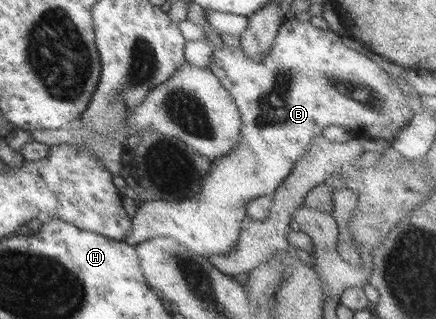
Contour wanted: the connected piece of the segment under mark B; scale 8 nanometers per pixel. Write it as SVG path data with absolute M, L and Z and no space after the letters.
M288 17L283 25L279 28L277 37L275 38L272 48L261 58L251 58L246 56L242 47L230 48L228 45L216 45L213 50L213 57L209 66L209 69L218 77L220 84L231 94L231 97L235 100L236 106L240 111L240 120L242 120L241 135L239 145L226 156L219 158L216 162L213 162L212 172L208 174L206 178L206 186L195 196L195 198L189 198L183 200L183 202L166 202L159 200L148 200L146 202L139 202L139 209L137 215L131 218L131 233L125 238L125 243L129 245L138 244L156 237L164 236L173 238L178 244L187 248L190 252L197 254L198 256L209 257L213 254L228 254L233 250L236 250L239 236L241 233L241 227L244 224L242 220L247 218L246 205L247 202L254 200L258 197L272 196L273 192L284 182L284 179L290 174L292 167L295 162L306 152L309 148L308 145L312 142L314 137L322 136L324 130L328 126L344 126L346 130L351 132L366 132L370 133L371 138L384 138L387 140L393 140L398 131L404 129L406 124L409 124L411 118L415 112L411 109L408 104L407 98L405 97L405 91L402 91L398 87L398 84L393 81L391 77L384 69L376 64L371 59L366 57L365 52L356 51L350 49L350 47L342 43L341 36L336 35L331 30L323 30L318 27L314 27L310 21L301 22L296 21L292 17Z

